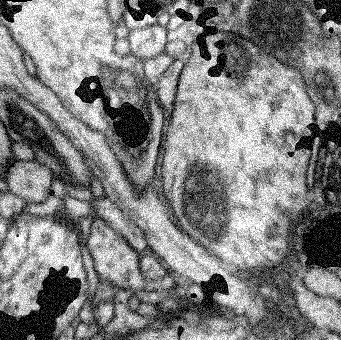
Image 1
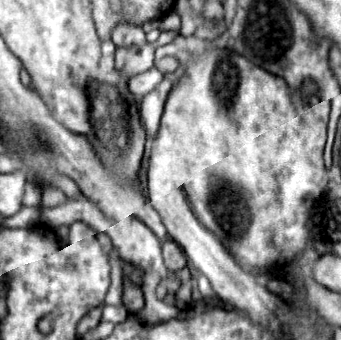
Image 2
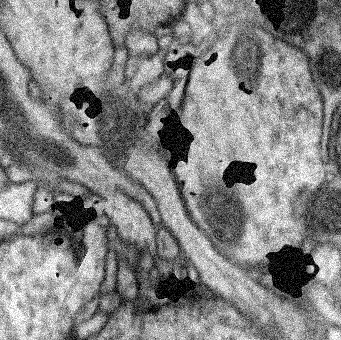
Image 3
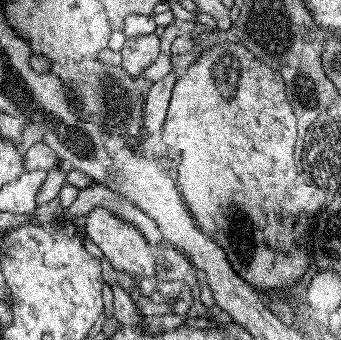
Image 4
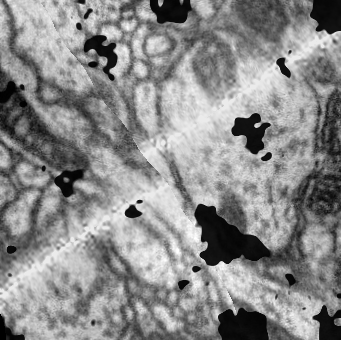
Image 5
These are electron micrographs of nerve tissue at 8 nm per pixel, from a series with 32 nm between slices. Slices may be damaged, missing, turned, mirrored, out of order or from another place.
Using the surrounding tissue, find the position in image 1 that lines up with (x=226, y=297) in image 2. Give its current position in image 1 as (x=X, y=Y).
(x=224, y=305)

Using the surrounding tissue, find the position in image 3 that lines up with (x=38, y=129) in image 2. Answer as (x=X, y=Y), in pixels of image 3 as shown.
(x=46, y=143)

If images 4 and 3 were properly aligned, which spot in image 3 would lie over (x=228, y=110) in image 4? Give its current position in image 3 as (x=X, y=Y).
(x=251, y=101)

